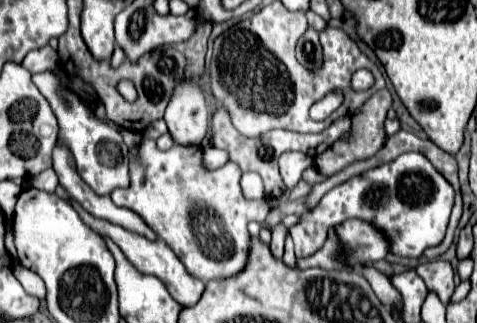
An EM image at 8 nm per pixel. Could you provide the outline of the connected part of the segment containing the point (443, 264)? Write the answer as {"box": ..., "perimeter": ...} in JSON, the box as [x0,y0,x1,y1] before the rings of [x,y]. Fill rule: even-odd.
{"box":[417,260,455,304],"perimeter":[[[427,260],[417,266],[417,274],[425,280],[429,290],[435,290],[443,304],[449,302],[455,290],[455,270],[447,260]]]}

